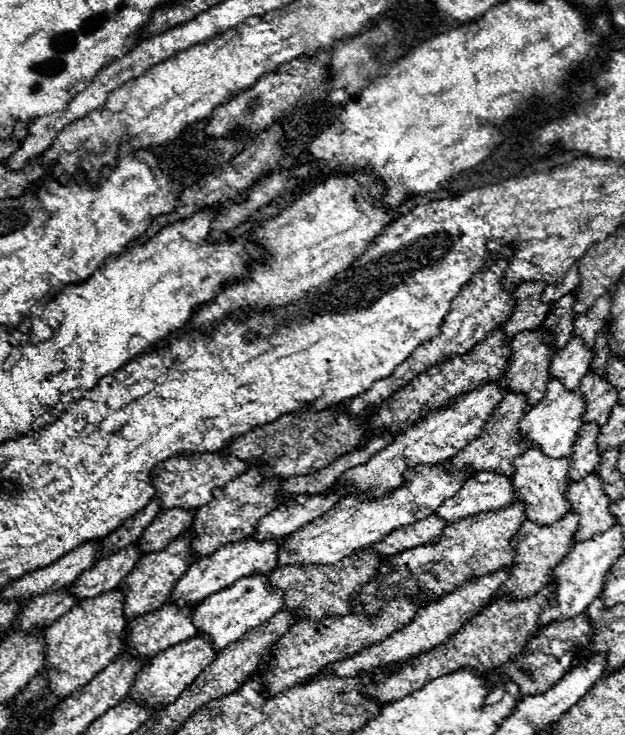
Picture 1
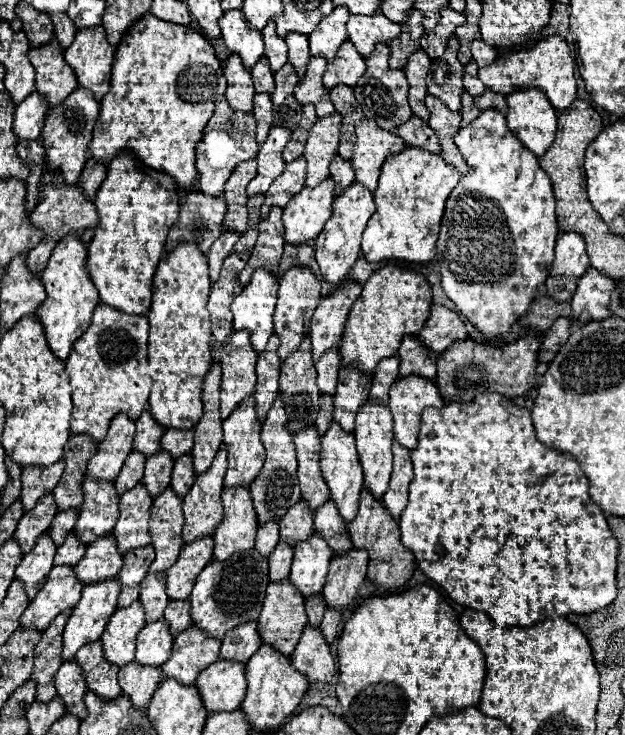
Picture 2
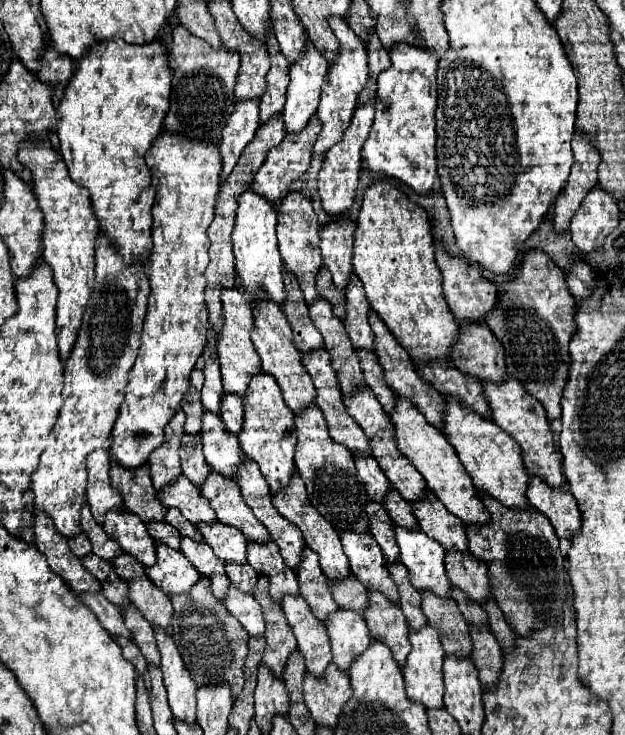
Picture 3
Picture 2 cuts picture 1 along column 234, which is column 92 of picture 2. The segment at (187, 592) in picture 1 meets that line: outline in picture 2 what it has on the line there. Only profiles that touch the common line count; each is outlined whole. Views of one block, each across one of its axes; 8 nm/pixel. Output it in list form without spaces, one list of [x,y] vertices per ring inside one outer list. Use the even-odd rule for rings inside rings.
[[[108,534],[88,544],[86,554],[74,566],[74,572],[84,584],[88,584],[116,576],[122,566],[124,566],[124,556],[118,552],[116,538]]]

